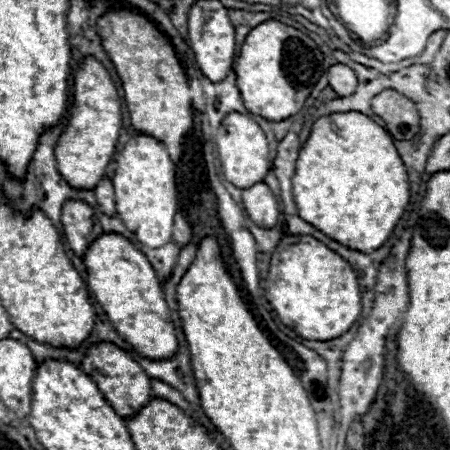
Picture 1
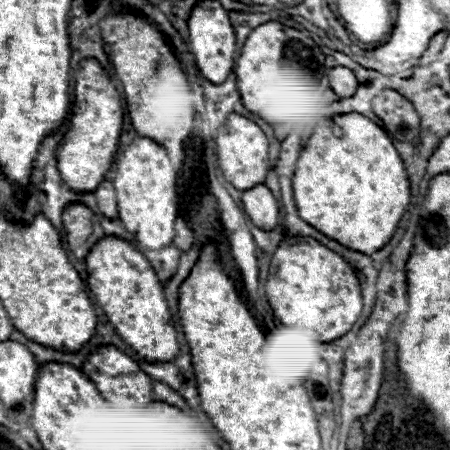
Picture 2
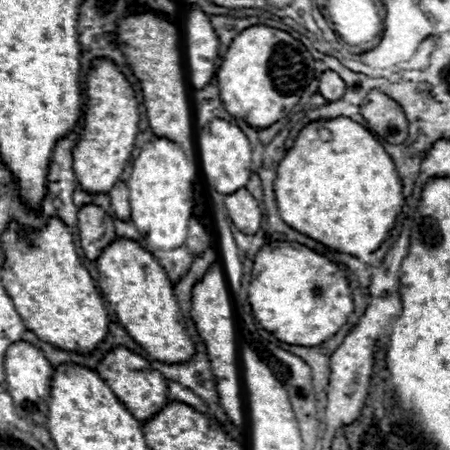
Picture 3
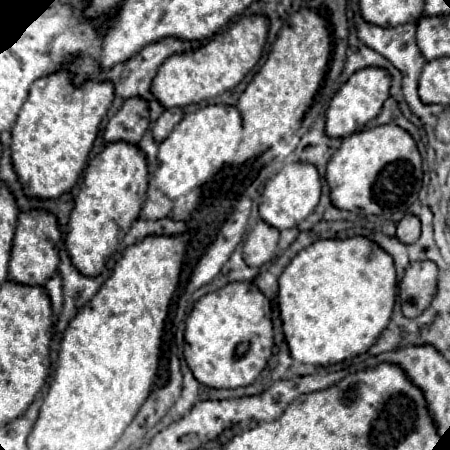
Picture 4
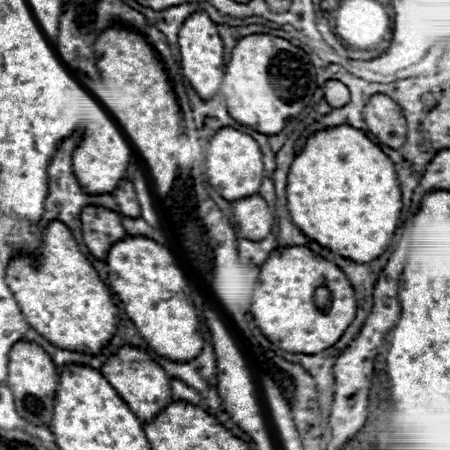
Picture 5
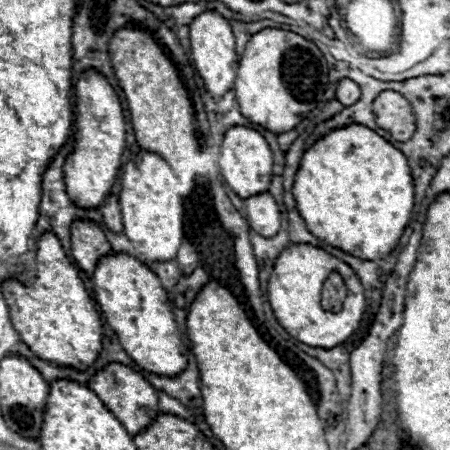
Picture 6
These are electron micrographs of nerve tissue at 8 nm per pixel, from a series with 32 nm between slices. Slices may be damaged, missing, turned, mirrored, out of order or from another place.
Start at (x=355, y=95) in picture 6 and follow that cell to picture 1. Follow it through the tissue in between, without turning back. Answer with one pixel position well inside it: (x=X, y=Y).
(x=342, y=79)

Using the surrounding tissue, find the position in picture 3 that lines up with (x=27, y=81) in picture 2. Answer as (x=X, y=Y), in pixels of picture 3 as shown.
(x=35, y=80)

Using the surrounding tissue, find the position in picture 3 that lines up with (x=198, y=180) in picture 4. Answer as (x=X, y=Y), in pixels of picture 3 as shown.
(x=186, y=215)

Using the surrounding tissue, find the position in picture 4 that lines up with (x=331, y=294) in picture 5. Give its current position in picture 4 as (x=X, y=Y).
(x=248, y=355)

